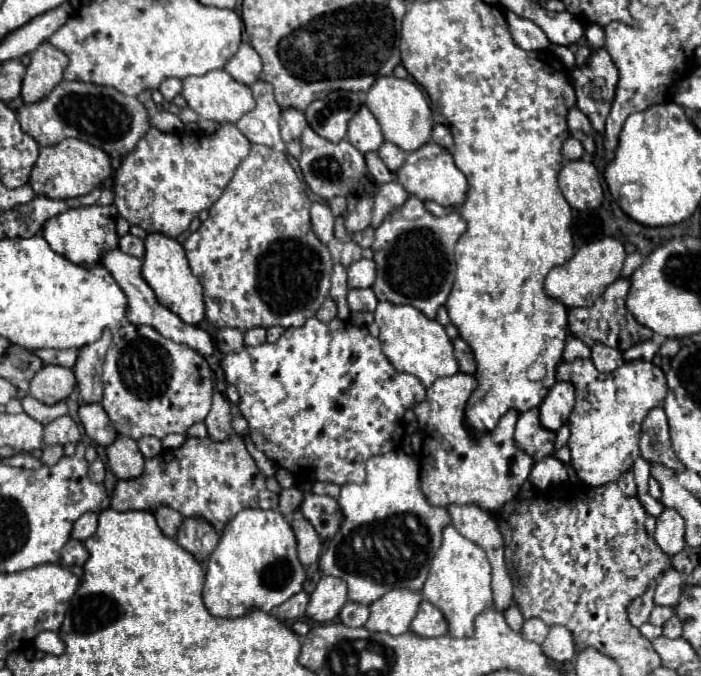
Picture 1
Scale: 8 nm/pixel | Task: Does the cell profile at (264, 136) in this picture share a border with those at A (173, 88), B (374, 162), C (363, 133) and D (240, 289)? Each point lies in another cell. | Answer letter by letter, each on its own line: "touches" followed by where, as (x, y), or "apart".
A: apart
B: apart
C: apart
D: touches (262, 144)

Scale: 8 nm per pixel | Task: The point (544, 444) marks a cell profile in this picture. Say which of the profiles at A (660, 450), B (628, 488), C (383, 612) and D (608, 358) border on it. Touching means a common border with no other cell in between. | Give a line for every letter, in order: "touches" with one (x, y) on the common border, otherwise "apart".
A: apart
B: apart
C: apart
D: apart

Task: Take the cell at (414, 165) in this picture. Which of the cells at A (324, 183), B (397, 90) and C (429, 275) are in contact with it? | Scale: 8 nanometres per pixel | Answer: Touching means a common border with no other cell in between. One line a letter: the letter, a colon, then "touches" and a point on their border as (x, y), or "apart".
A: apart
B: touches (419, 147)
C: touches (417, 197)

